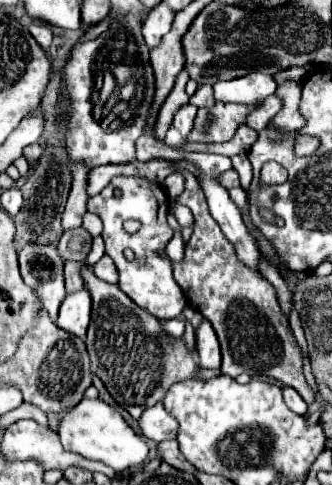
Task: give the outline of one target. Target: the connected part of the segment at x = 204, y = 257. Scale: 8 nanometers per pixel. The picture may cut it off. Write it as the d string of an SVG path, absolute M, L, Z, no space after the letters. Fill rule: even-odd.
M176 169L186 179L184 193L176 199L190 207L194 215L194 233L186 243L182 263L174 265L174 279L184 289L190 307L198 309L214 327L222 347L222 373L238 377L240 373L274 377L276 381L294 387L308 405L316 401L316 393L308 387L302 375L302 353L290 329L288 315L282 311L276 289L252 267L242 263L234 245L224 237L218 223L208 213L206 197L198 189L196 177L188 169Z

